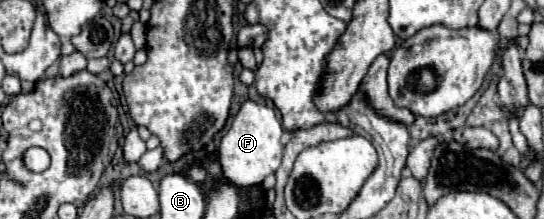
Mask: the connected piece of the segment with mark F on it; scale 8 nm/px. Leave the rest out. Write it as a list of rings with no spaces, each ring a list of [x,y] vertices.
[[[246,100],[240,106],[238,114],[234,116],[230,130],[220,140],[218,160],[220,160],[224,182],[236,188],[246,188],[246,186],[260,184],[268,174],[276,172],[276,168],[282,162],[282,150],[284,150],[280,144],[282,132],[284,132],[282,120],[278,120],[272,108],[268,108],[266,104]]]

